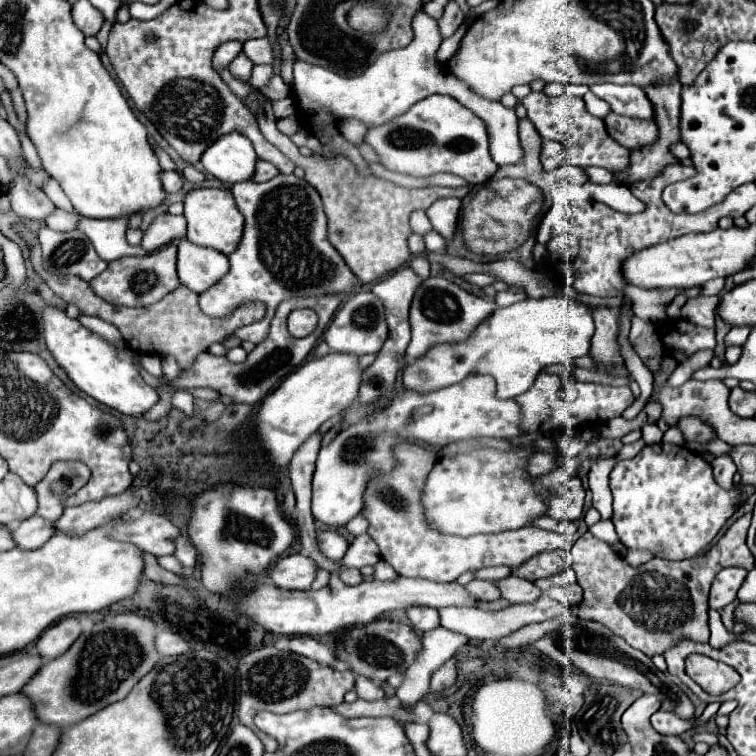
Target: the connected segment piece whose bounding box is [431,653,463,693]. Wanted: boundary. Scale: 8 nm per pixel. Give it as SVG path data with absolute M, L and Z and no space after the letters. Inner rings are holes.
M457 653L453 659L449 659L441 669L437 669L435 673L433 673L433 677L431 677L431 691L433 693L439 693L439 691L443 691L443 689L447 689L449 685L453 685L455 683L455 675L457 675L457 671L455 671L455 663L457 663L457 657L461 657L463 653Z

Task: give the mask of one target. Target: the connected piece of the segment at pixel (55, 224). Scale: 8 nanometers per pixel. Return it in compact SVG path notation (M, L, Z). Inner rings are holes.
M57 209L53 215L49 215L49 219L45 219L45 223L57 231L69 231L69 229L77 227L77 215Z

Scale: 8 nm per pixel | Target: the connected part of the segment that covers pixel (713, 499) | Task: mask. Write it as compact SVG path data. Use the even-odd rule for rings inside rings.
M657 443L643 447L631 461L619 461L613 469L613 483L609 483L613 493L613 525L619 541L633 551L649 551L653 557L683 561L699 555L727 523L727 519L741 507L739 483L731 491L725 491L713 479L711 465L687 447Z

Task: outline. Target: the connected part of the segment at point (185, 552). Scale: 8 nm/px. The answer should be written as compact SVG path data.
M185 535L177 537L177 551L173 555L181 561L183 567L187 567L187 569L197 567L197 551L195 551L195 547L191 545L191 541Z

